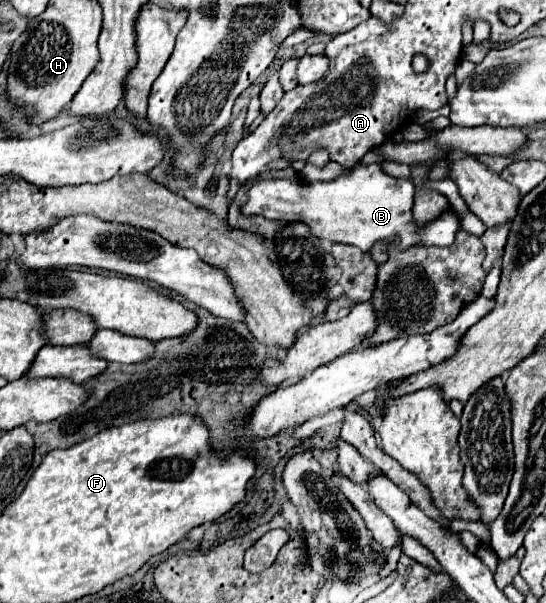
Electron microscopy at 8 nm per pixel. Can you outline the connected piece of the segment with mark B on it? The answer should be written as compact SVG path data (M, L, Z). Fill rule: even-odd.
M380 164L370 166L354 166L350 176L338 176L332 182L310 182L308 186L300 188L296 182L290 180L264 180L256 182L250 188L248 202L242 208L244 214L258 214L268 220L284 220L284 222L304 222L312 228L312 234L318 238L326 238L330 242L342 242L358 246L360 250L370 252L372 244L376 240L390 240L392 236L400 236L400 248L408 248L414 244L426 244L426 246L450 246L454 242L454 234L460 228L458 214L448 210L438 220L430 222L424 228L418 228L412 224L412 182L402 178L392 178L382 172Z

